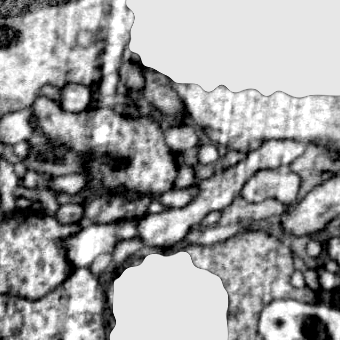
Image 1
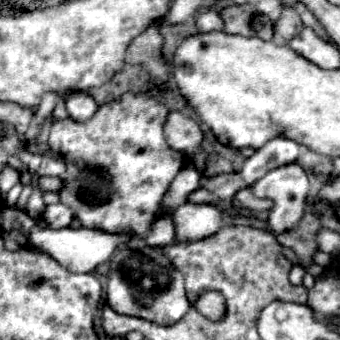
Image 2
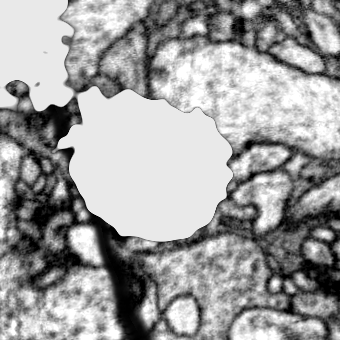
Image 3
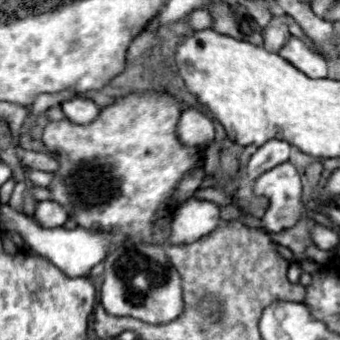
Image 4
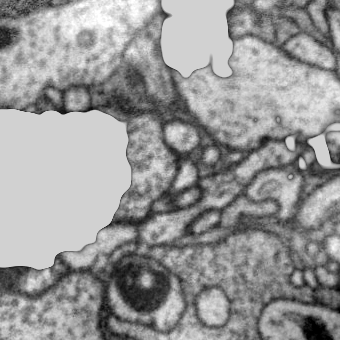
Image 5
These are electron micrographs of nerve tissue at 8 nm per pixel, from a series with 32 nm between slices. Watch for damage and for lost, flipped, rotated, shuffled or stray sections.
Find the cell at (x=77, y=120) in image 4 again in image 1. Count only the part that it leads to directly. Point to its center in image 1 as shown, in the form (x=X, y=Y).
(x=73, y=97)

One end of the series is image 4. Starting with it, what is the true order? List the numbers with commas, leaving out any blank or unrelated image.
4, 2, 3, 5, 1

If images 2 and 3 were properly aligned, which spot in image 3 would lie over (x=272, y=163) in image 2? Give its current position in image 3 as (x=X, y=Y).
(x=256, y=168)

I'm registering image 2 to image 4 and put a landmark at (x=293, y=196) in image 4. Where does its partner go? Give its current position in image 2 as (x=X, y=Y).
(x=298, y=196)

